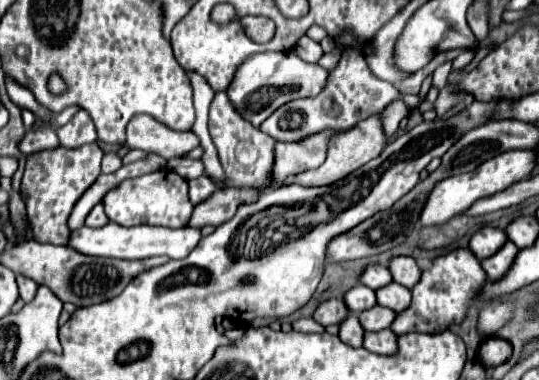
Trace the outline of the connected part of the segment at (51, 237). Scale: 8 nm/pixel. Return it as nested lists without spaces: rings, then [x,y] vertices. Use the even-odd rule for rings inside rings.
[[[87,143],[77,149],[67,149],[67,147],[59,145],[49,151],[31,153],[27,157],[25,185],[21,185],[21,191],[27,195],[27,199],[25,199],[27,217],[29,217],[35,241],[67,245],[69,233],[71,233],[67,227],[67,219],[69,219],[71,209],[75,207],[77,199],[99,177],[101,157],[103,157],[103,151],[97,143]]]

